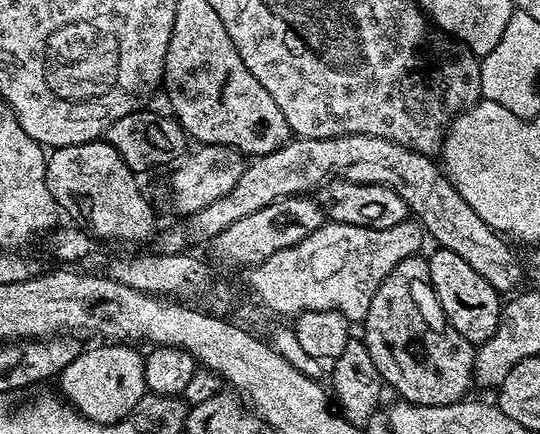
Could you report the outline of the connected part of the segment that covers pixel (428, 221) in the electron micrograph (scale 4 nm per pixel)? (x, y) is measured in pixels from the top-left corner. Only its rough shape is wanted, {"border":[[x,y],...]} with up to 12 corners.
{"border":[[362,134],[292,138],[236,188],[157,231],[155,251],[336,177],[392,188],[439,247],[496,292],[524,272],[431,155]]}

